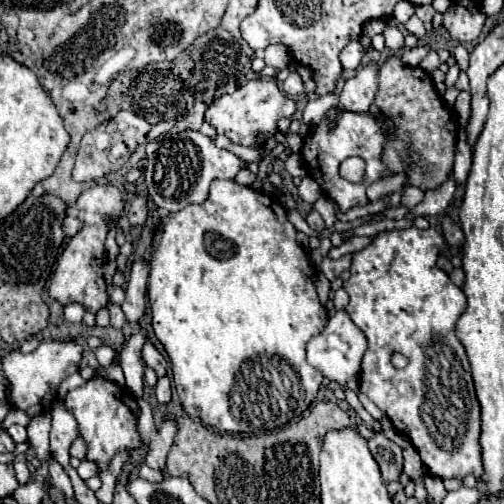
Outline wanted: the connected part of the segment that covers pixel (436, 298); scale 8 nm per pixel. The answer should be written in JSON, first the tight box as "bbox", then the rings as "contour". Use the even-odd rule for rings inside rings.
{"bbox":[344,227,484,481],"contour":[[[408,227],[408,229],[400,229],[400,231],[386,231],[386,233],[380,233],[374,237],[374,241],[364,247],[362,251],[354,253],[354,263],[350,267],[350,279],[344,281],[344,289],[348,291],[350,295],[350,303],[346,307],[346,313],[350,315],[350,319],[364,331],[364,335],[368,337],[368,351],[364,355],[364,361],[362,361],[362,371],[360,371],[360,391],[380,409],[384,411],[394,429],[400,433],[400,435],[406,435],[410,439],[410,443],[416,447],[428,475],[432,477],[440,477],[440,479],[464,479],[466,475],[474,475],[478,481],[484,481],[484,467],[482,467],[482,455],[480,455],[480,443],[478,443],[478,437],[480,437],[480,403],[476,399],[476,393],[474,393],[474,383],[472,383],[472,375],[470,375],[470,363],[468,363],[468,357],[464,353],[464,347],[462,343],[456,339],[454,335],[454,325],[458,321],[458,317],[464,313],[466,309],[466,295],[460,287],[456,287],[450,277],[438,269],[436,265],[436,259],[438,259],[438,253],[440,253],[440,247],[444,245],[444,237],[442,233],[438,233],[436,229],[416,229],[416,227]],[[392,351],[398,351],[402,353],[404,357],[408,357],[408,365],[404,369],[396,369],[390,361],[390,355]]]}

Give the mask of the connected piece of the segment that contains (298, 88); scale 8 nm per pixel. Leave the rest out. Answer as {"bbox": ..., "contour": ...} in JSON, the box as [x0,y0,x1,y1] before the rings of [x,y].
{"bbox":[282,73,304,97],"contour":[[[290,73],[290,77],[282,83],[282,89],[284,93],[288,93],[290,97],[298,97],[304,93],[304,83],[302,83],[302,77],[298,73]]]}

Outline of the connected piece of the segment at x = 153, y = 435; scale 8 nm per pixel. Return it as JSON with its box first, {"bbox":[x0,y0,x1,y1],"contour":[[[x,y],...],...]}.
{"bbox":[138,399,178,469],"contour":[[[138,399],[138,433],[148,447],[146,453],[146,465],[152,469],[164,469],[164,461],[168,455],[168,449],[176,437],[178,423],[174,415],[166,415],[160,429],[156,429],[150,405],[144,399]]]}

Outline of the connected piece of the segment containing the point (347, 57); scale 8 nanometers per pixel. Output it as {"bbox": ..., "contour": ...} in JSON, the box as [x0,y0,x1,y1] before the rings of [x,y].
{"bbox":[340,41,366,69],"contour":[[[354,41],[354,43],[348,43],[342,51],[340,51],[340,63],[344,69],[354,69],[360,65],[360,59],[366,51],[362,49],[360,41]]]}

